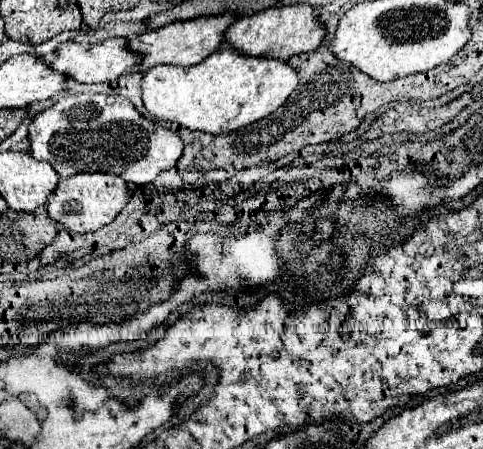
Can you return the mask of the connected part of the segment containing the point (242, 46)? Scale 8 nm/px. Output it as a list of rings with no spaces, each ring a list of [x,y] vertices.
[[[289,4],[281,8],[267,8],[253,16],[239,18],[227,30],[227,42],[249,56],[267,56],[289,60],[295,54],[311,52],[325,40],[325,26],[317,18],[317,8],[311,4]]]

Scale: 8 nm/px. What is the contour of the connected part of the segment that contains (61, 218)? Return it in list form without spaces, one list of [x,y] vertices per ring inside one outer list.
[[[101,172],[75,174],[71,178],[59,180],[57,188],[47,200],[47,212],[49,212],[49,218],[61,222],[65,228],[85,234],[113,222],[115,216],[129,202],[129,198],[131,198],[131,188],[119,176],[109,176]]]

